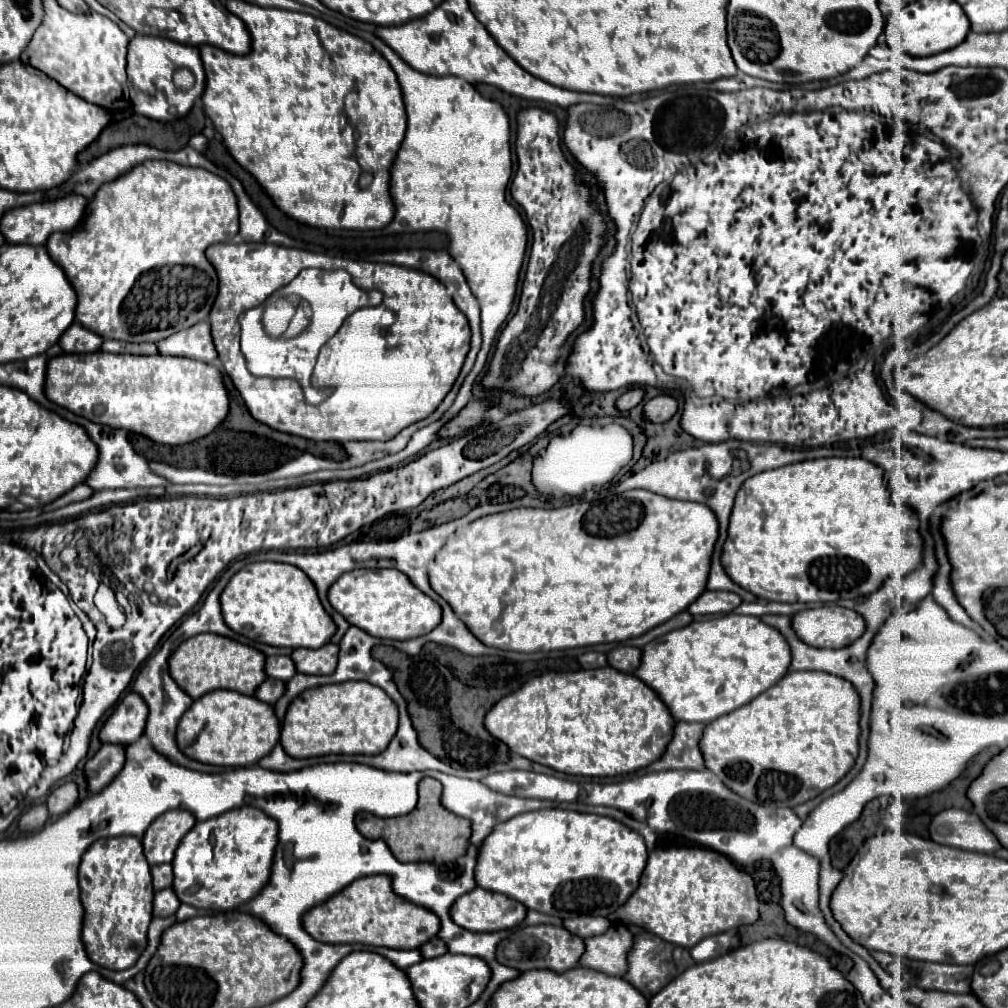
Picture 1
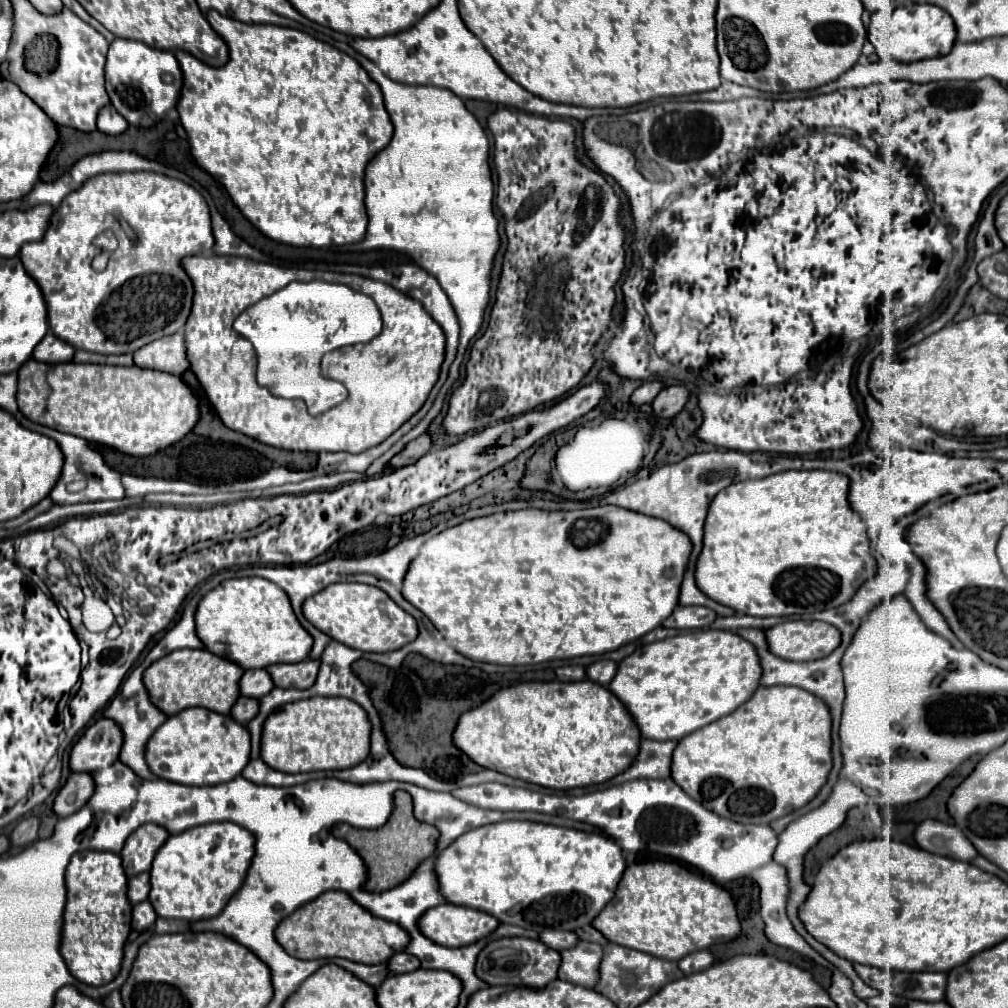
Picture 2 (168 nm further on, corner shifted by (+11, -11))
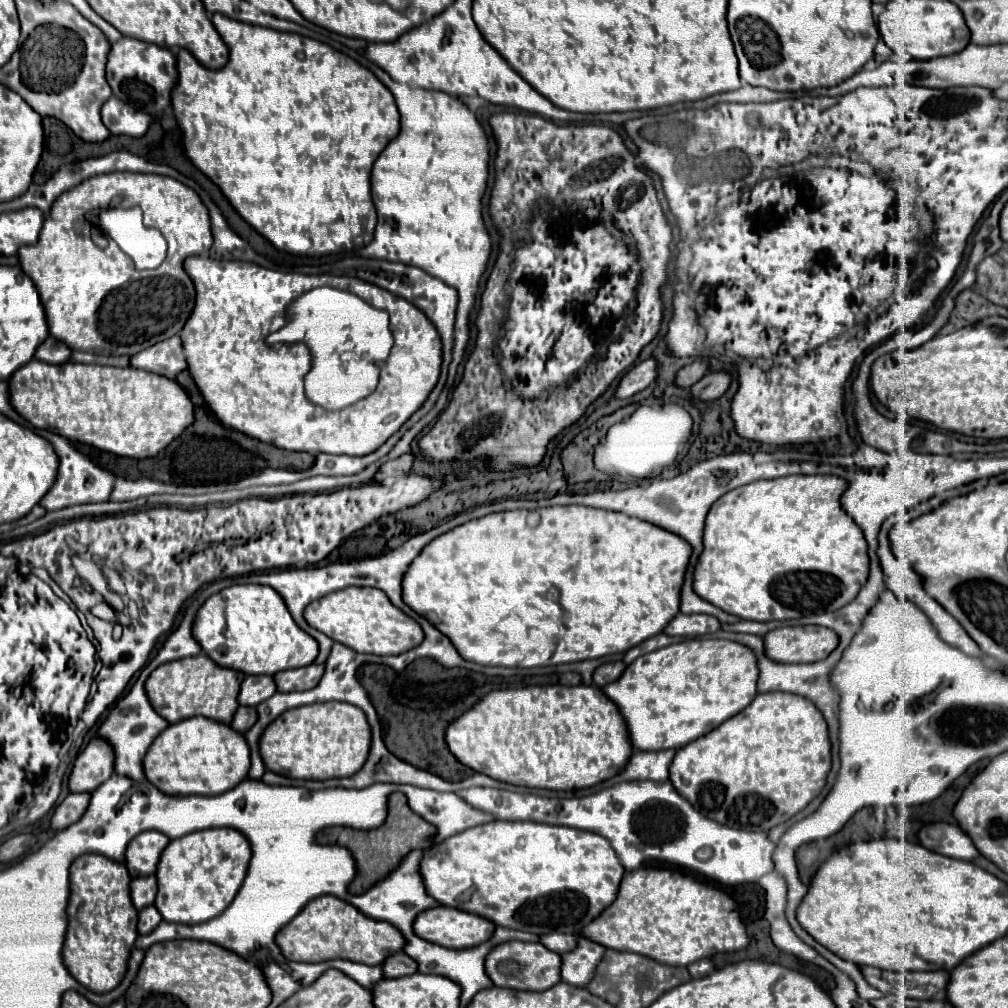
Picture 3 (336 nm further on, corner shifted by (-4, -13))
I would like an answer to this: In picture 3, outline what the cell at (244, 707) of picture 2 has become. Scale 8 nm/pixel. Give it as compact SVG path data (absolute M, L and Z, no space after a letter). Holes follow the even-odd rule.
M240 706L234 714L234 720L232 720L232 728L238 730L238 732L248 732L248 728L252 728L252 724L256 724L258 716L256 716L256 708L254 706Z

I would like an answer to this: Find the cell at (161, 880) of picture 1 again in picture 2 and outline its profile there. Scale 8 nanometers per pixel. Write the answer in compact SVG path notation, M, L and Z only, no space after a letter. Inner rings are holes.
M143 872L143 874L133 876L127 886L129 886L129 888L127 888L127 896L129 896L129 902L131 902L131 904L137 904L137 902L147 900L149 888L151 888L151 886L149 886L149 874Z

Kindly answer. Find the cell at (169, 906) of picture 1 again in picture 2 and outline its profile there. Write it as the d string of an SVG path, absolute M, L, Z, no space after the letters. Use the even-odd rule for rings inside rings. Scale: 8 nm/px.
M139 902L133 906L133 920L131 920L131 928L137 932L149 930L157 920L157 914L153 910L153 906L149 906L149 902Z

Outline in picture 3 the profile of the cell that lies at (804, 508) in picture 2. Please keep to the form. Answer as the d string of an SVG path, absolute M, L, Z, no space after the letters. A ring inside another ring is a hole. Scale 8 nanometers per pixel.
M818 474L818 476L786 476L786 478L774 478L774 480L758 480L748 486L740 486L728 494L724 494L716 504L712 504L704 528L704 552L698 558L696 570L694 570L694 590L700 598L708 600L710 604L722 608L728 614L740 616L744 620L758 620L758 622L768 622L768 620L796 620L802 616L810 614L820 614L820 612L836 612L850 604L860 588L866 584L868 574L870 574L870 558L868 558L868 542L864 540L864 534L860 526L846 514L842 508L842 494L848 490L848 482L844 482L838 476L830 474Z

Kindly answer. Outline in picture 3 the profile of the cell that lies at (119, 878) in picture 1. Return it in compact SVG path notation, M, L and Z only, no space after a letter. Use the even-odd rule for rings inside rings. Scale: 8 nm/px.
M82 854L70 866L70 904L68 904L68 932L62 948L68 972L88 990L104 994L114 990L128 970L128 956L138 938L138 910L130 900L130 874L122 862L110 860L102 854Z

